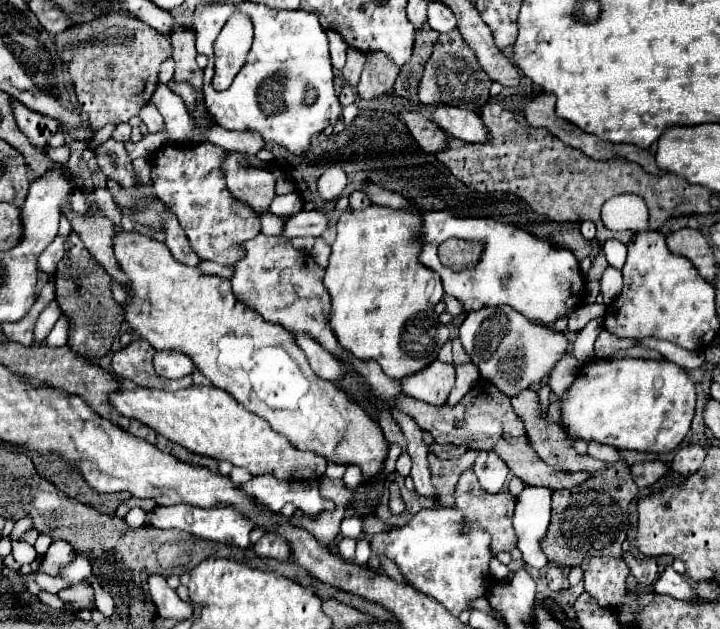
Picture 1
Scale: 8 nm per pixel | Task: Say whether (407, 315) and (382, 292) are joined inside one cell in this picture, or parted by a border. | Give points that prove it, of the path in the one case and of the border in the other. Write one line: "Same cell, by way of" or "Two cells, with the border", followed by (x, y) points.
Same cell, by way of (394, 305)

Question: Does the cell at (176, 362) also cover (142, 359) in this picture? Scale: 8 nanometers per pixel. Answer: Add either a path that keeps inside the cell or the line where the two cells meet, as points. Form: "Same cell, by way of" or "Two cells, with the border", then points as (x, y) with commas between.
Two cells, with the border (157, 352), (155, 354), (155, 357), (153, 358), (153, 364), (158, 375), (161, 375), (166, 379), (179, 379), (182, 377), (192, 376)

